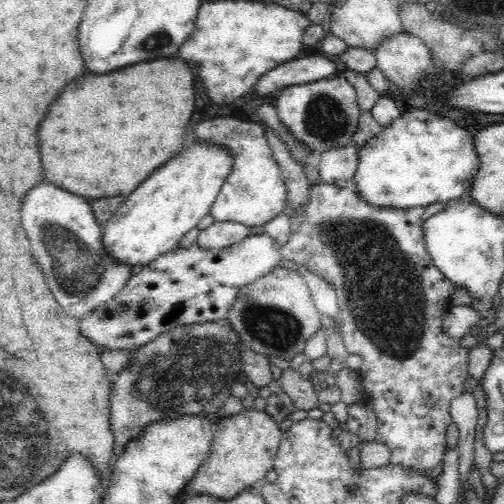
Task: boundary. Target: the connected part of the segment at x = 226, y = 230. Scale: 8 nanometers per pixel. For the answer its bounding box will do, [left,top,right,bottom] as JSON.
[196,222,250,249]

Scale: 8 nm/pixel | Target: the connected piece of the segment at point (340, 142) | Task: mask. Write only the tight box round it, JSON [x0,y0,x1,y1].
[273,71,361,152]

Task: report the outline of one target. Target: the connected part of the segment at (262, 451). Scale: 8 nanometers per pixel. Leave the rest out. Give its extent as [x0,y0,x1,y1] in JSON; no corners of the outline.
[185,408,282,500]

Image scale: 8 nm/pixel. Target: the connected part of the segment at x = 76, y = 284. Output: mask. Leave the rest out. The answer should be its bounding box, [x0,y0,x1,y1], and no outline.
[20,184,132,320]

